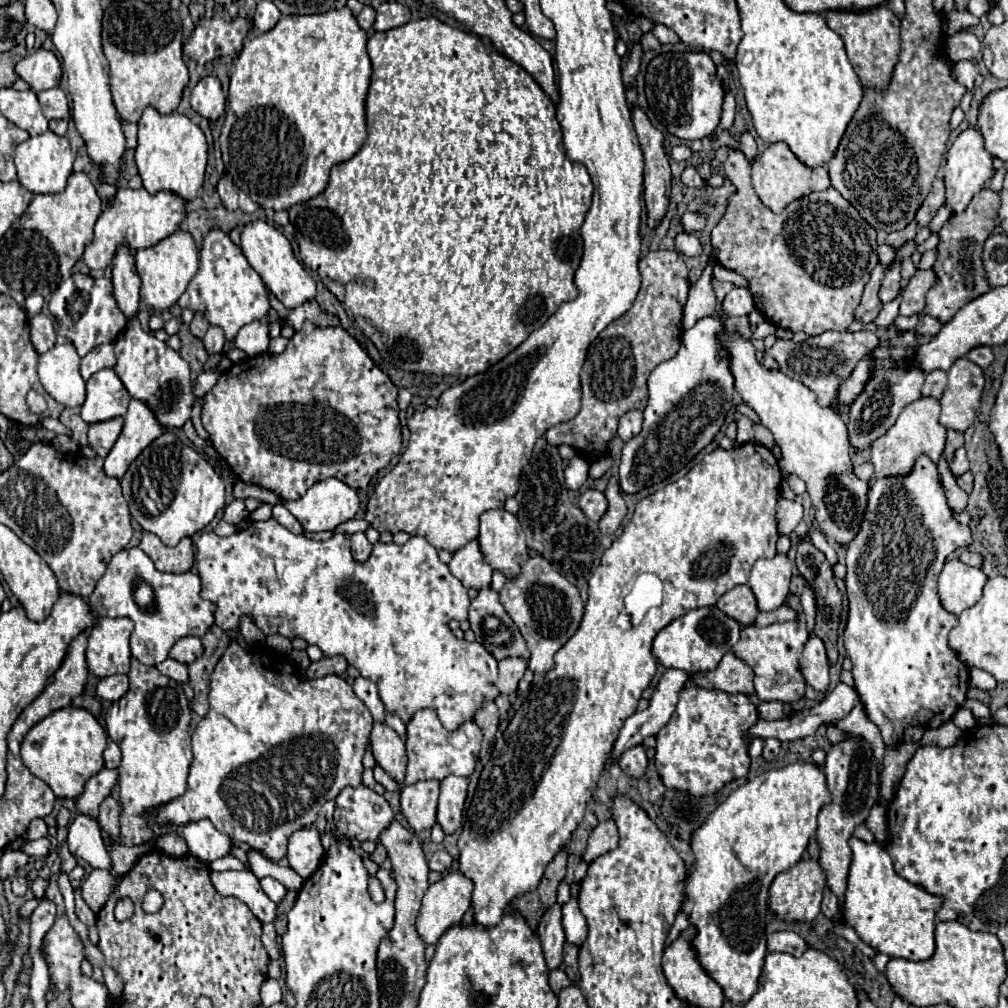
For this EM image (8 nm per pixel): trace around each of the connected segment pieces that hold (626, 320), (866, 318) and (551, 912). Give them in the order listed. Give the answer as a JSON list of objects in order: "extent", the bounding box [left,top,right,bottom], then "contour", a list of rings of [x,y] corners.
[{"extent":[545,250,689,460],"contour":[[[655,250],[639,262],[639,272],[643,282],[633,308],[611,322],[589,348],[589,356],[581,370],[583,398],[579,414],[573,420],[555,424],[545,432],[549,444],[569,444],[573,448],[577,446],[579,450],[583,450],[579,452],[579,456],[583,456],[585,460],[591,460],[589,456],[607,454],[607,446],[617,432],[619,418],[633,408],[645,408],[647,378],[651,370],[657,364],[671,360],[681,346],[681,316],[689,292],[687,268],[683,258],[679,256],[679,252]]]},{"extent":[855,264,885,324],"contour":[[[877,264],[877,268],[871,272],[871,280],[865,286],[861,304],[857,308],[857,316],[855,318],[861,320],[861,322],[865,322],[865,324],[873,322],[877,318],[877,314],[881,312],[881,308],[883,308],[883,302],[879,300],[879,286],[881,286],[883,274],[885,274],[885,266]]]},{"extent":[537,902,567,970],"contour":[[[557,902],[543,912],[537,934],[543,946],[547,968],[555,970],[563,962],[563,946],[567,942],[563,926],[561,926],[561,906]]]}]

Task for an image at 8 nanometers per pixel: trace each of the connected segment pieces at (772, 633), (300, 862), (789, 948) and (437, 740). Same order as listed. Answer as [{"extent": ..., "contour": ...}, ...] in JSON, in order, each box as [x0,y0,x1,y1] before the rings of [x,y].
[{"extent":[731,622,809,702],"contour":[[[783,622],[771,626],[745,626],[741,628],[739,642],[731,648],[735,656],[747,662],[755,672],[755,690],[763,702],[779,700],[793,702],[805,694],[805,678],[799,670],[799,660],[803,646],[809,638],[805,622]]]},{"extent":[287,828,325,878],"contour":[[[301,828],[289,838],[287,860],[289,860],[289,866],[301,878],[309,878],[321,864],[325,850],[319,838],[321,838],[321,832],[315,828]]]},{"extent":[767,930,807,956],"contour":[[[781,930],[781,932],[773,932],[767,936],[767,950],[769,952],[787,952],[793,956],[801,956],[801,952],[805,952],[807,944],[805,940],[795,934],[793,930]]]},{"extent":[403,708,483,786],"contour":[[[423,708],[423,710],[417,710],[405,726],[407,726],[405,746],[407,746],[409,762],[407,762],[407,774],[405,774],[403,786],[411,786],[419,780],[429,780],[429,778],[443,780],[449,774],[465,776],[465,778],[473,774],[473,768],[477,764],[477,754],[481,748],[481,740],[483,740],[481,728],[473,720],[461,724],[457,728],[457,736],[455,734],[451,736],[451,732],[443,728],[443,724],[439,722],[437,714],[431,708]]]}]

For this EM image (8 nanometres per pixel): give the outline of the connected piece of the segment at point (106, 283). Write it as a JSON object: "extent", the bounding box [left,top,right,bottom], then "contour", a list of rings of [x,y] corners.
{"extent":[49,274,127,356],"contour":[[[73,274],[53,292],[49,300],[49,310],[55,316],[59,328],[65,332],[65,336],[73,342],[79,356],[89,354],[101,344],[113,344],[113,340],[121,334],[127,324],[123,312],[117,308],[117,302],[113,298],[111,280],[107,278],[93,280],[91,276]]]}

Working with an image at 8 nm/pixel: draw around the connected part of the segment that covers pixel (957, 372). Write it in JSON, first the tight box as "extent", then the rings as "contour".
{"extent":[939,358,983,432],"contour":[[[959,358],[953,362],[947,372],[949,382],[941,396],[941,418],[939,422],[945,428],[953,428],[965,432],[979,408],[981,392],[983,392],[983,370],[967,358]]]}

